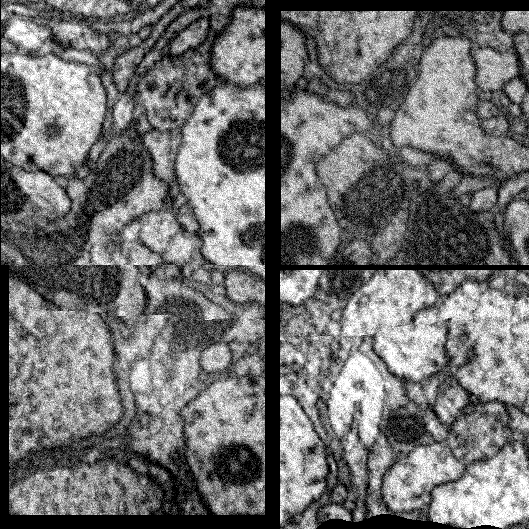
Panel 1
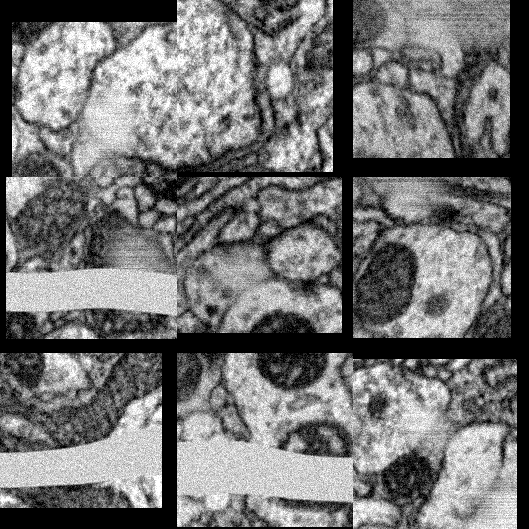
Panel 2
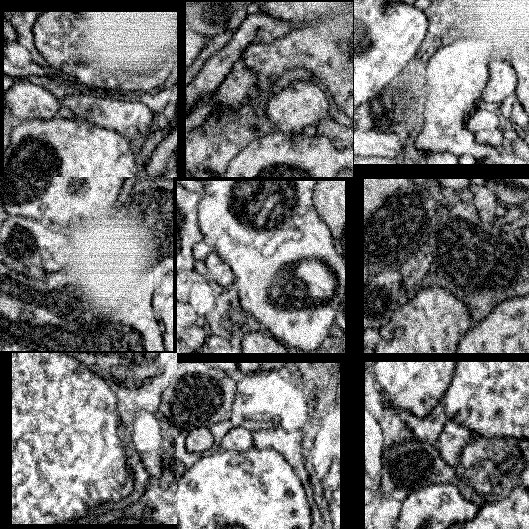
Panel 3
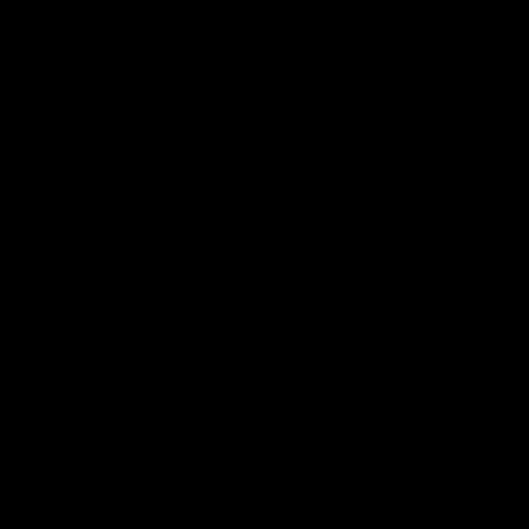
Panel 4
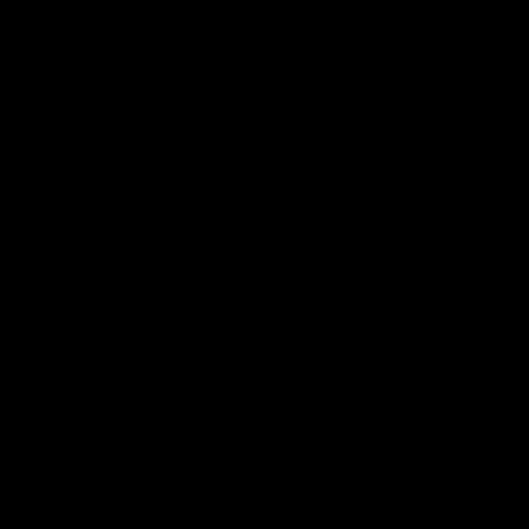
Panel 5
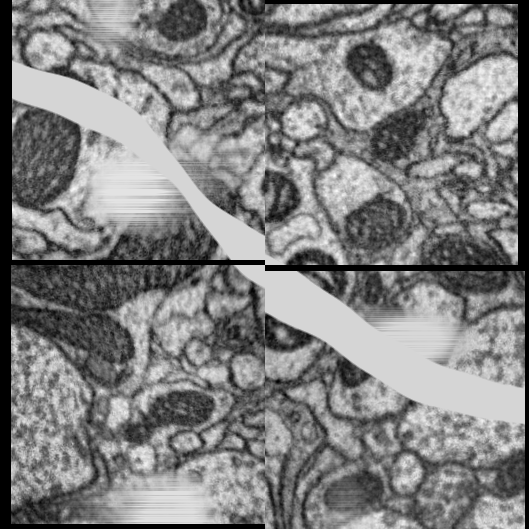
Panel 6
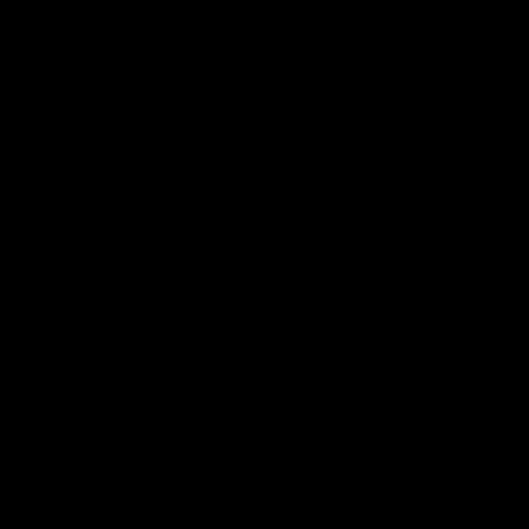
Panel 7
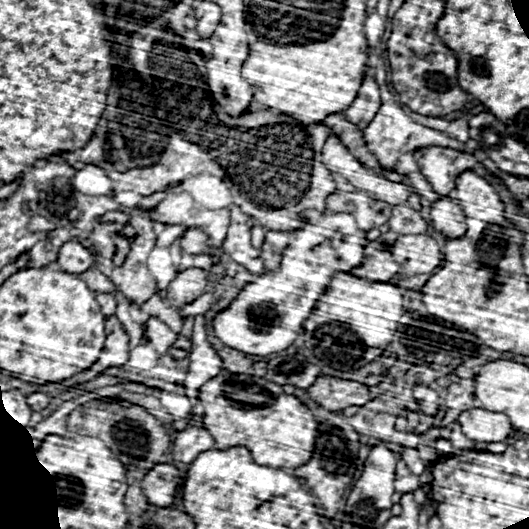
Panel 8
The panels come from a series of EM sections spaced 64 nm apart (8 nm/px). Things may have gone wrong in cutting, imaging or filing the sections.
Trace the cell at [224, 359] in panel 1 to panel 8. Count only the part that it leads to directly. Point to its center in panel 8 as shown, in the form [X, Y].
[73, 258]

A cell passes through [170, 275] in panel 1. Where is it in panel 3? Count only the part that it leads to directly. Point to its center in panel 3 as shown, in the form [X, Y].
[195, 337]

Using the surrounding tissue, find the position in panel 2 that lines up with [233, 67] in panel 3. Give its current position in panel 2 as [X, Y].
[251, 206]

